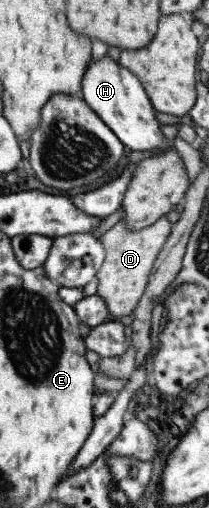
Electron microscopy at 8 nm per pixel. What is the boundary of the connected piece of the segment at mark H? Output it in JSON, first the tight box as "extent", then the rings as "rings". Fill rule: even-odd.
{"extent":[81,54,165,151],"rings":[[[105,54],[103,59],[87,64],[87,71],[81,85],[84,101],[100,119],[111,129],[115,136],[133,151],[149,151],[165,147],[164,135],[160,123],[155,117],[153,105],[146,95],[139,79]]]}

